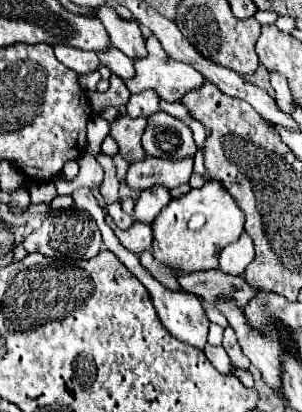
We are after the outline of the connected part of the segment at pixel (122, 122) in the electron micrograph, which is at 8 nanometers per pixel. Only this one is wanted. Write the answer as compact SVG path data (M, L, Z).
M122 116L118 122L112 124L112 132L110 136L118 142L120 146L120 154L126 162L138 162L146 158L146 152L142 150L140 138L142 138L142 130L146 128L146 118L130 118L130 116Z

